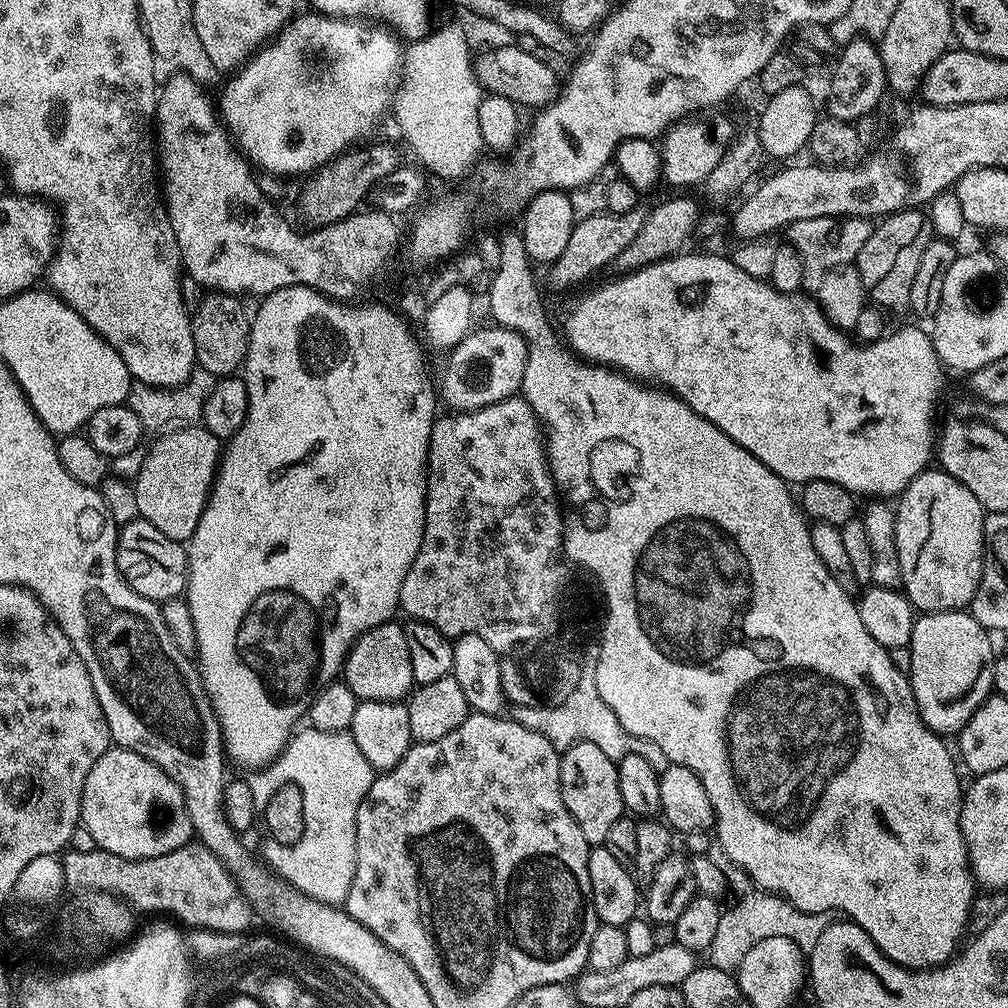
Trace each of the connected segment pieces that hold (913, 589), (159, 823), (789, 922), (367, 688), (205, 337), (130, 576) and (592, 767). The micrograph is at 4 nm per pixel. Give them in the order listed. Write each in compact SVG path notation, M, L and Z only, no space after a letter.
M932 471L919 472L895 505L900 584L920 614L967 609L984 573L983 506L950 474Z
M109 746L102 758L94 762L90 774L86 774L80 822L83 828L90 830L97 848L127 860L158 858L162 854L170 854L170 850L178 850L194 836L186 797L178 782L174 782L174 778L170 778L158 766L154 766L154 762L142 758L142 754L134 754L119 746Z
M714 842L706 854L728 883L727 891L732 892L736 901L732 905L725 907L718 918L718 934L714 934L714 942L708 948L707 959L710 958L711 967L718 970L726 970L735 973L740 967L742 958L746 958L746 950L750 946L758 946L758 942L763 942L766 938L790 938L802 950L810 950L814 942L818 942L822 930L830 926L834 916L831 912L803 912L798 910L783 896L773 896L770 892L765 892L756 887L752 880L736 864L730 862L730 858L724 855L719 842Z
M396 622L374 626L352 643L352 649L344 660L343 683L347 684L357 701L403 701L413 691L416 679L410 666L410 649L406 646L406 634Z
M212 290L191 313L197 365L210 370L210 374L217 378L239 373L244 367L248 353L250 312L244 309L243 302L239 295Z
M139 518L119 529L116 536L116 565L124 581L147 600L175 600L188 587L188 554L185 545L181 541L166 538L166 534L154 530L150 522Z
M580 740L574 746L563 749L560 757L560 789L562 802L570 810L570 818L578 822L582 838L590 846L603 845L606 834L614 827L618 818L626 815L622 802L622 790L618 790L617 761L606 758L594 742Z

